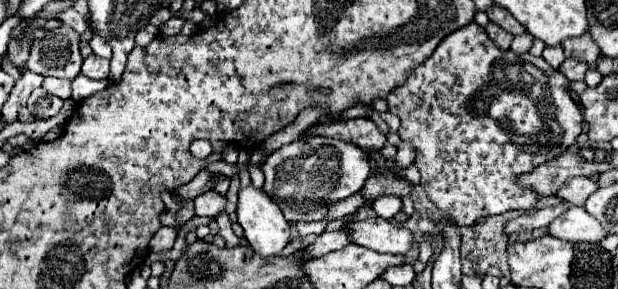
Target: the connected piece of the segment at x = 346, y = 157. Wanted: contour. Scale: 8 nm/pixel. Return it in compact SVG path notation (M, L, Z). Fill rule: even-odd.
M315 137L311 141L293 141L289 145L283 145L281 149L273 151L267 157L267 161L263 165L263 173L265 173L263 191L279 205L279 209L283 211L283 215L289 223L323 221L327 217L327 211L331 205L361 191L367 177L371 175L369 161L361 147L357 147L355 143L341 141L341 139L325 139L325 137Z

